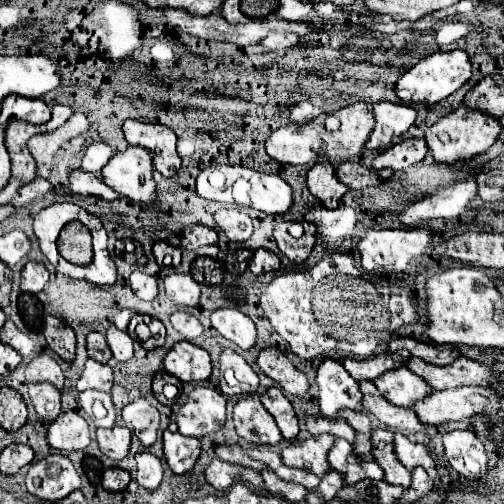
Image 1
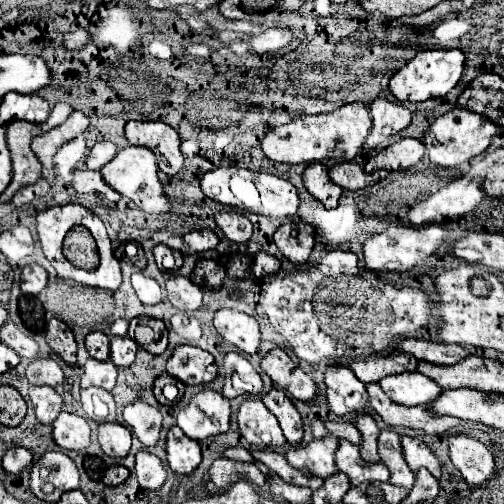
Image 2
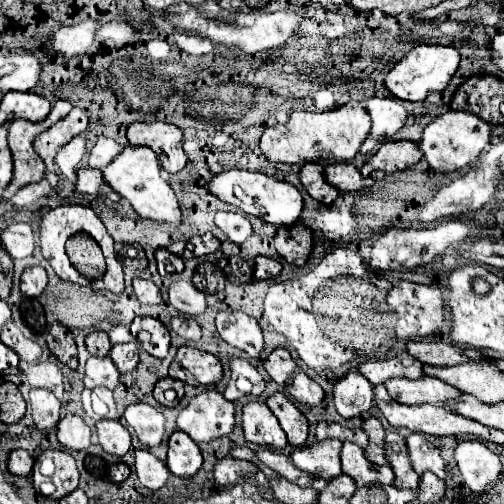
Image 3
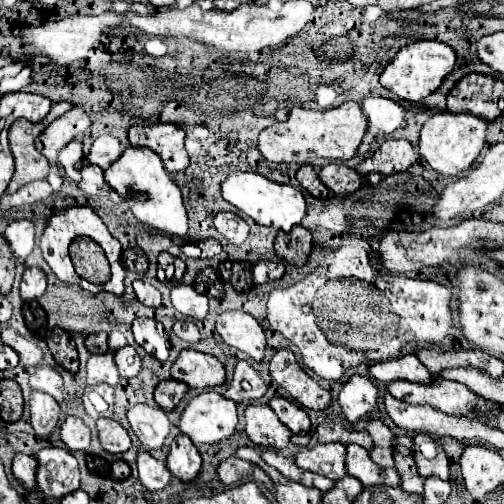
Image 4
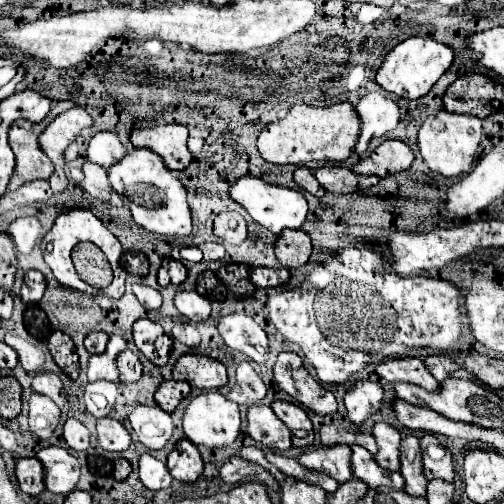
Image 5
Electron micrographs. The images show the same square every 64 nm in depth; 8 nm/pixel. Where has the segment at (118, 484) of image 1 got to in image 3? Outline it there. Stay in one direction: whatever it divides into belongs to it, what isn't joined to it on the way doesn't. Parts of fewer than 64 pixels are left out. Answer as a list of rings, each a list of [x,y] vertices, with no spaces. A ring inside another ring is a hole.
[[[124,462],[112,464],[110,470],[108,470],[108,480],[110,482],[124,482],[128,476],[130,476],[130,468]]]

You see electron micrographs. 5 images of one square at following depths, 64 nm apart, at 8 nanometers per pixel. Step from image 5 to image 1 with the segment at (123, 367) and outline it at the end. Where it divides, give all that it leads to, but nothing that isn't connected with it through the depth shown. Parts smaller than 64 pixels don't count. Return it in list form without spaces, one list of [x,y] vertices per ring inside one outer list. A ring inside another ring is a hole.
[[[110,324],[106,330],[106,342],[108,342],[108,346],[118,362],[126,362],[132,358],[134,340],[130,338],[130,334],[126,330],[120,330],[114,324]]]

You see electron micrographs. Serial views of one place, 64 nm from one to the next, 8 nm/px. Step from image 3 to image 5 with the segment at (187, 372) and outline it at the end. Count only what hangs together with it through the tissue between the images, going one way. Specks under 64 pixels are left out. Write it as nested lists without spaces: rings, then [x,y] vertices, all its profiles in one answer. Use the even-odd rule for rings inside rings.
[[[200,354],[180,356],[174,364],[172,374],[176,380],[186,380],[190,386],[196,386],[200,390],[222,388],[228,382],[226,368],[218,360]]]

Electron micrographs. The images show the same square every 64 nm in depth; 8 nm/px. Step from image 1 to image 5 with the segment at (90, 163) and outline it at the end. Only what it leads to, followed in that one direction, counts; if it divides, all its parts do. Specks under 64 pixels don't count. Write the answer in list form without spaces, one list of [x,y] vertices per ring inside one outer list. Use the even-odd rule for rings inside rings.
[[[98,132],[90,144],[88,144],[88,152],[86,158],[94,164],[100,164],[104,168],[114,166],[116,162],[120,162],[126,154],[124,144],[118,140],[116,134],[112,132]]]

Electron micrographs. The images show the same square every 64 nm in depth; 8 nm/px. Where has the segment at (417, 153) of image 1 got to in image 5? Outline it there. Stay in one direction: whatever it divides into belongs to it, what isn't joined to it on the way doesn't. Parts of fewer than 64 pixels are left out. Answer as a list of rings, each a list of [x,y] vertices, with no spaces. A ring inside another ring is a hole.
[[[386,140],[368,158],[360,160],[352,170],[356,174],[366,174],[366,176],[374,174],[384,178],[410,168],[412,160],[414,160],[414,154],[408,148],[408,144],[400,140]]]

